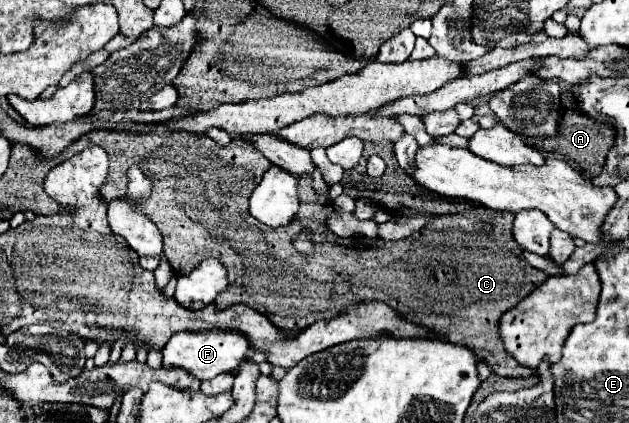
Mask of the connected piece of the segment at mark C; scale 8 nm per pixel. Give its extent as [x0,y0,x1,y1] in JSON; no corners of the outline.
[60,128,548,378]

